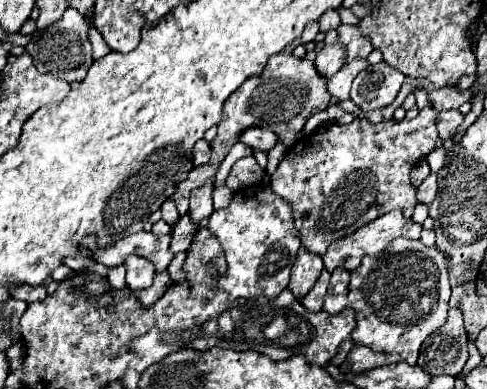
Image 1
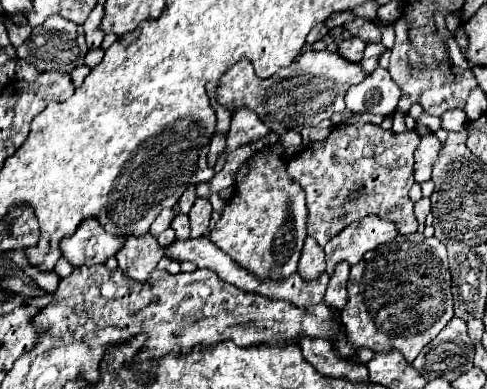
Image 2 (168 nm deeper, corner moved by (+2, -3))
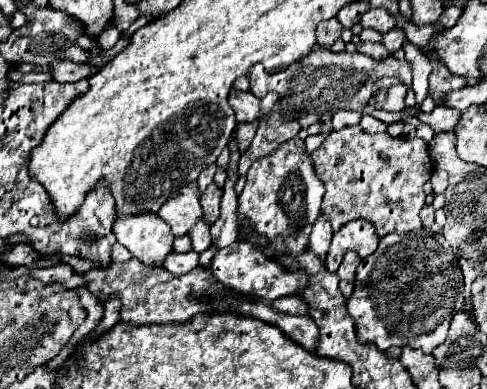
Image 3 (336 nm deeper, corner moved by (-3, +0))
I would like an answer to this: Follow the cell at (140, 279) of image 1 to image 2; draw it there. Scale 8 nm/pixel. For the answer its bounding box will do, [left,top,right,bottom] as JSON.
[116,232,164,282]

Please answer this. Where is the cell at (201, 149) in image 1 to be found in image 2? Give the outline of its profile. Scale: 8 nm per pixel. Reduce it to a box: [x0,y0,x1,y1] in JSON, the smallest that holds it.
[208,134,226,166]

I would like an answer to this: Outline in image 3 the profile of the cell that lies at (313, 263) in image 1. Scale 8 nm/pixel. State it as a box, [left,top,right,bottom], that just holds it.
[307,215,333,261]

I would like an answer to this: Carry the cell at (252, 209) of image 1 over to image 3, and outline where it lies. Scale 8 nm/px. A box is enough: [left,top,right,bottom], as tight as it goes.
[237,137,325,259]

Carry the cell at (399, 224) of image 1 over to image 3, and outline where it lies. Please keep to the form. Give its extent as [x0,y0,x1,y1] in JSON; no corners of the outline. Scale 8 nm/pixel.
[325,219,381,271]

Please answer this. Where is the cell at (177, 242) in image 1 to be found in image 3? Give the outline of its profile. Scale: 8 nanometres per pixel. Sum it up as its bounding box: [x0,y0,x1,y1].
[201,183,223,225]

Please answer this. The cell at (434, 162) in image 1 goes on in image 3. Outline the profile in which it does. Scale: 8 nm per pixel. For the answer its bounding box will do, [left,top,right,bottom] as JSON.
[431,171,447,195]

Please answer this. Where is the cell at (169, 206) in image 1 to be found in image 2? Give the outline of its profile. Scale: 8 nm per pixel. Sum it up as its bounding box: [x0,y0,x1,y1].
[172,214,190,240]

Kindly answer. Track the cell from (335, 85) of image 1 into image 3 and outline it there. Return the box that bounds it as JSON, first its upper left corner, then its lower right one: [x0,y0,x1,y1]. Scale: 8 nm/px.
[381,29,405,53]

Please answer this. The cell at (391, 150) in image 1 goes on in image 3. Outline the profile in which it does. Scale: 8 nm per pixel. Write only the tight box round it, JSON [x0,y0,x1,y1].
[311,125,433,237]

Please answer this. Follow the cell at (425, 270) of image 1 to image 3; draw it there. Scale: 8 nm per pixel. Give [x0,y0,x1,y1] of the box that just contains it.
[337,229,463,353]

